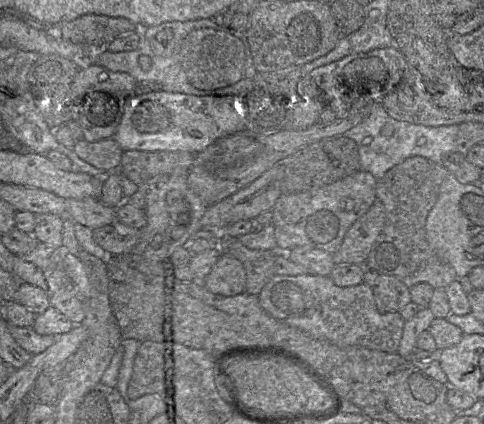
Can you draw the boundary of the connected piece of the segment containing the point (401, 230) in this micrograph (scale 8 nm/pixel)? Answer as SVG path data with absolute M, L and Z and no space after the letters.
M414 156L392 167L377 181L376 198L385 207L385 225L368 255L368 264L380 275L396 277L408 288L419 283L428 283L434 289L445 288L458 279L454 270L443 263L431 249L426 238L427 216L437 201L440 186L448 173L442 164L436 164L421 156Z

